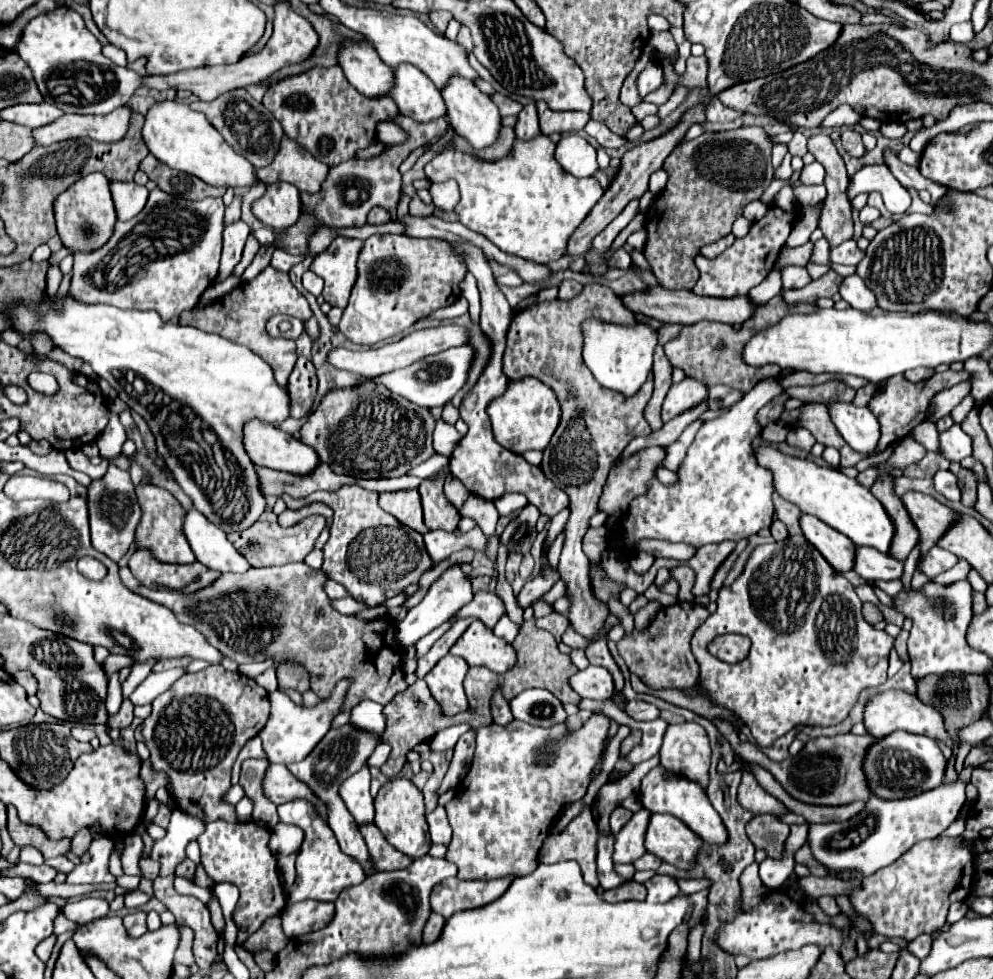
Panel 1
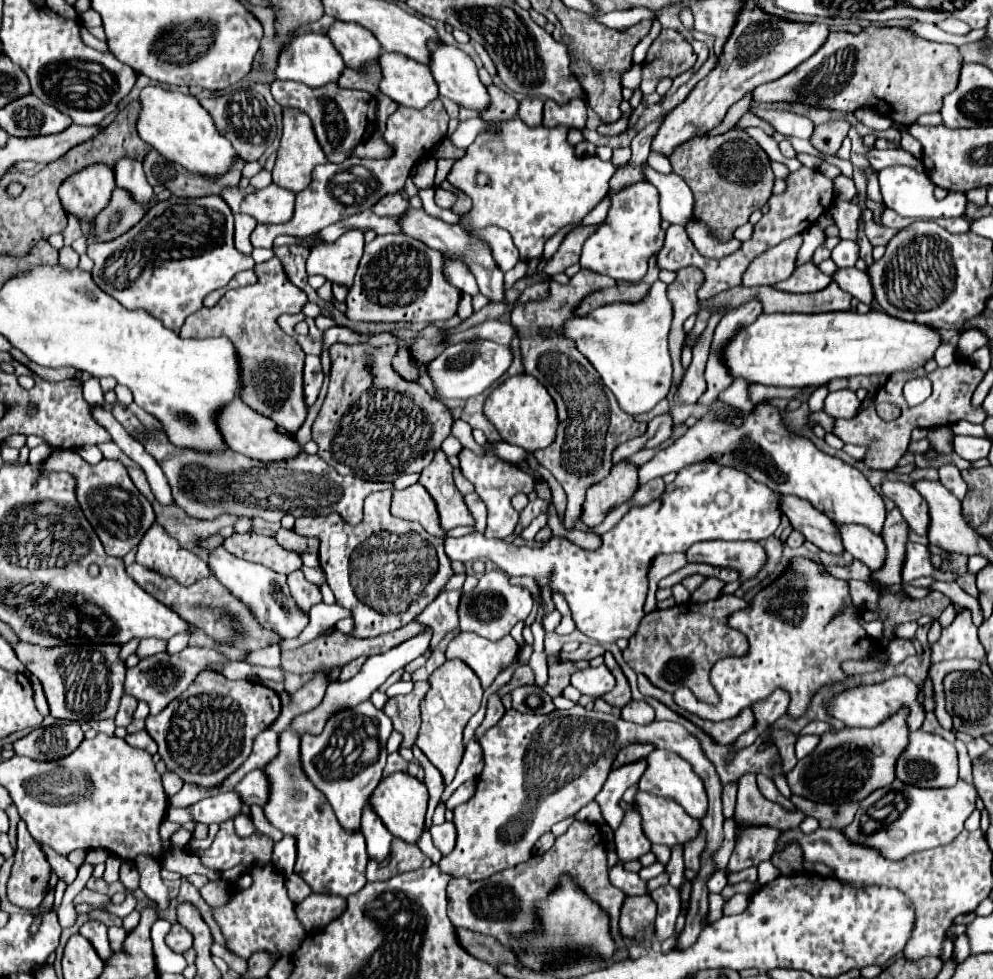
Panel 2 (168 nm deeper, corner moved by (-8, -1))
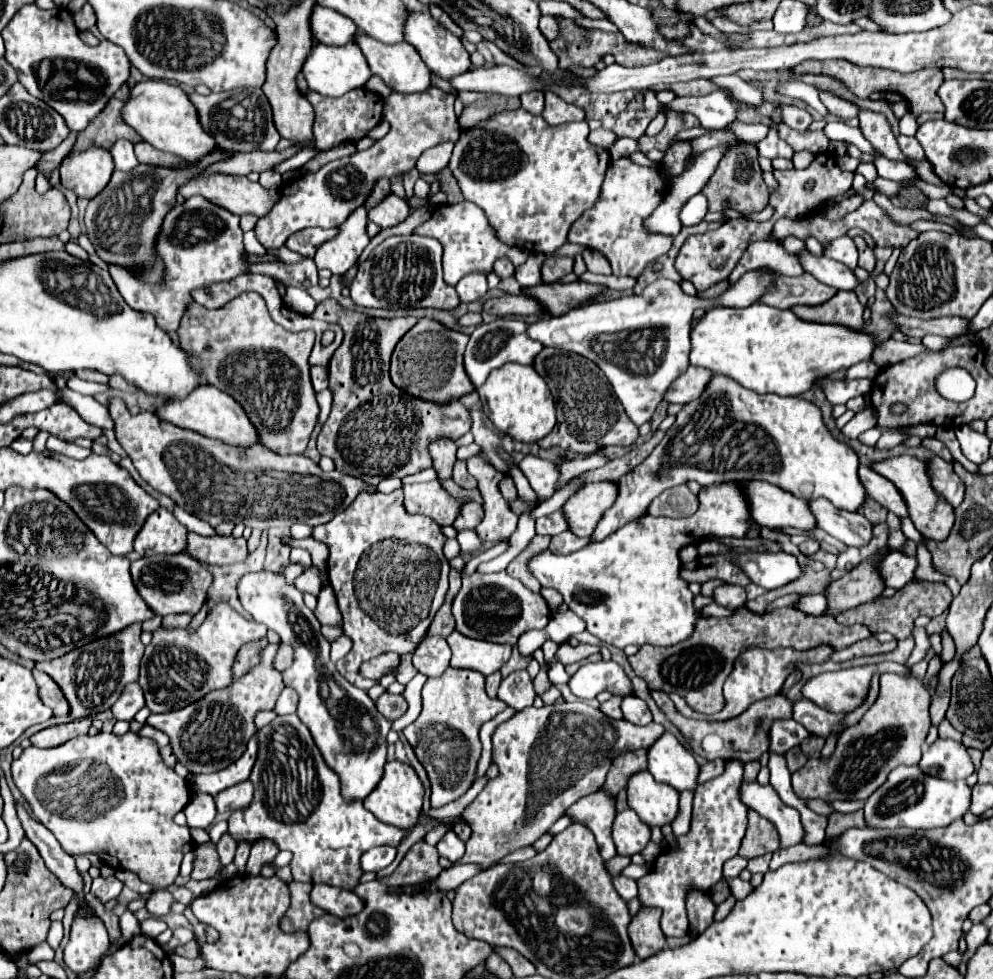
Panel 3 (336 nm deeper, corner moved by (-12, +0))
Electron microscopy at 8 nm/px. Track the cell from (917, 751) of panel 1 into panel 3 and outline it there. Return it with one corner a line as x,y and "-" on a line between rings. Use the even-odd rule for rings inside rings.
937,738
937,742
923,752
919,768
929,776
953,782
965,780
975,772
967,748
961,742
941,738

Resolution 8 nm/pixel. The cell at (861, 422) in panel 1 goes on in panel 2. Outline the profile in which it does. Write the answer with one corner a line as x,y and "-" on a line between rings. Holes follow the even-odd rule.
841,389
841,391
833,391
827,395
823,411
827,415
831,415
833,419
841,417
841,419
853,419
859,413
859,399
853,391
849,389

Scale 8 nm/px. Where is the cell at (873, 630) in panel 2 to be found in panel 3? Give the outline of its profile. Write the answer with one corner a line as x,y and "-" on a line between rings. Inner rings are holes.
820,593
800,597
797,609
813,615
822,615
827,610
827,599

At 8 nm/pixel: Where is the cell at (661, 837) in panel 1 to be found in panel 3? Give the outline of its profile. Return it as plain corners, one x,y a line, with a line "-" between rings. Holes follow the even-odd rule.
639,770
639,774
633,774
627,782
627,804
631,810
635,810
639,814
639,818
649,824
649,826
663,826
663,824
671,824
673,818
677,816
677,808
679,808
679,792
673,786
667,784
659,784
651,778
649,770

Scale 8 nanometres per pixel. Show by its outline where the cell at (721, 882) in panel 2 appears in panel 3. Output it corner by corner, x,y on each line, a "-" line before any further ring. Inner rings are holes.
735,856
735,858
731,858
731,860
727,860
725,862
725,866
723,866
723,876
725,878
729,878
729,876
739,876
739,872
741,870
745,870
745,866
747,866
747,858
743,858
743,856

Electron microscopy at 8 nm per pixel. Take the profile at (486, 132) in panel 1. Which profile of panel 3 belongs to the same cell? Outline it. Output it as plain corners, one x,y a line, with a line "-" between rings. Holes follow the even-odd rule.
407,12
407,22
405,22
405,40
415,46
415,50
421,54
423,62
427,64
427,68
435,74
439,74
443,80
451,80
457,74
467,72
467,68
471,66
469,62
469,54
463,48
461,40
457,36
453,36
449,30
445,30
443,26
439,26
439,22
433,20
433,16
429,12

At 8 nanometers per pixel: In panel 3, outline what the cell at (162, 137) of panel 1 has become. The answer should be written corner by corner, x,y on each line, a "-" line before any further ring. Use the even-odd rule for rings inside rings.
165,80
137,82
129,92
129,98
121,110
121,116
125,124
131,126
153,148
175,154
189,162
207,156
217,146
215,140
207,132
203,132
195,106
187,98
187,94
179,86
167,84

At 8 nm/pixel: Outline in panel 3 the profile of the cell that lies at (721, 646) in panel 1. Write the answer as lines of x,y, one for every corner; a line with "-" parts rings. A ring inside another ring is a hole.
737,608
733,618
699,618
695,632
681,644
659,648
643,646
635,656
629,656
629,662
637,676
641,676
649,690
663,690
667,694
677,692
689,702
689,706
703,714
713,714
723,708
723,684
733,670
735,660
747,648
793,648
793,650
811,650
815,646
831,646
841,650
853,642
869,638
871,632
867,626
853,624
841,626
831,616
809,616
795,608
777,608
767,614
753,614
747,608

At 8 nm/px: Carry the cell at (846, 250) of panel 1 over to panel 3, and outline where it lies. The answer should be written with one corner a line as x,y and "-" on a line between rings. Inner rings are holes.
849,236
835,238
835,240
831,240
831,244
823,246
823,256
837,260
851,270
857,268
857,248

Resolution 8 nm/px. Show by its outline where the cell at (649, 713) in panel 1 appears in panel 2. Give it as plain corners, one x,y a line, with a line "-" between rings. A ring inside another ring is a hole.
629,701
621,709
621,717
625,721
631,721
631,723
647,725
647,723
651,723
655,719
655,709
647,701

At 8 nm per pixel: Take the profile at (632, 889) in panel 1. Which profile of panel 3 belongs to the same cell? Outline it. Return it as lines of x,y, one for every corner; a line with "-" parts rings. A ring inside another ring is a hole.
641,908
629,924
629,938
635,954
645,960
665,948
665,934
659,926
661,912
655,908

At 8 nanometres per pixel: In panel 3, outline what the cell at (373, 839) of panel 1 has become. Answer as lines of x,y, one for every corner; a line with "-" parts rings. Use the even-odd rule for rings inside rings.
421,840
407,850
403,860
395,868
395,872
383,878
381,882
385,886
409,886
409,884
419,884
423,880
437,878
439,874
441,874
441,866
439,866
437,848

